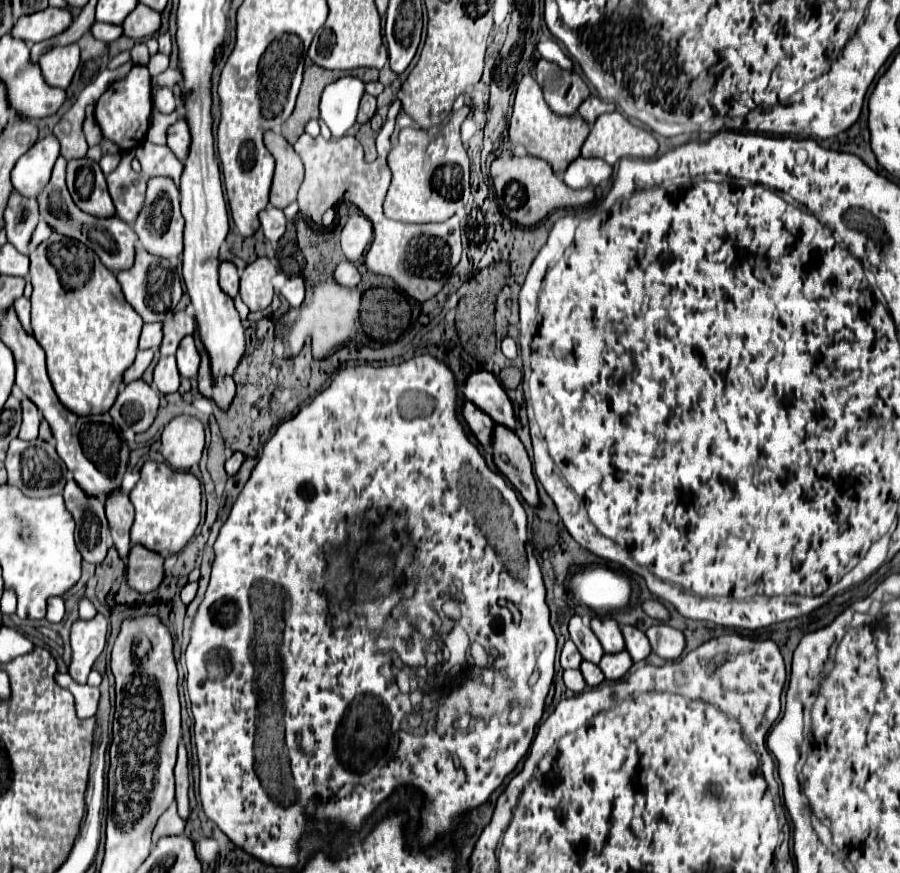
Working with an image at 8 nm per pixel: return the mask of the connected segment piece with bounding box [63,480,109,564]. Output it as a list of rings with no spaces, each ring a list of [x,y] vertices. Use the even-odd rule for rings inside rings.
[[[69,480],[63,490],[63,500],[77,524],[77,548],[85,562],[101,564],[107,556],[109,524],[105,518],[105,508],[97,498],[85,498],[77,482]]]

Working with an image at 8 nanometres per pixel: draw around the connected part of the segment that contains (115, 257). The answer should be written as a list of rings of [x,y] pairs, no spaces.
[[[51,174],[49,184],[47,184],[45,190],[41,190],[41,194],[37,196],[37,204],[39,204],[39,214],[41,214],[41,218],[43,218],[43,220],[45,220],[45,222],[55,230],[55,232],[59,232],[59,234],[63,234],[63,236],[69,236],[69,238],[75,238],[75,240],[83,242],[85,246],[89,246],[89,248],[91,248],[91,250],[101,258],[101,262],[103,262],[111,272],[125,270],[127,266],[133,266],[135,240],[137,240],[137,234],[133,234],[133,228],[131,228],[129,224],[121,222],[121,218],[117,218],[117,216],[109,216],[109,218],[95,218],[95,216],[91,216],[91,214],[79,210],[79,208],[75,206],[75,202],[71,200],[67,188],[65,188],[65,176],[55,180],[53,174]]]

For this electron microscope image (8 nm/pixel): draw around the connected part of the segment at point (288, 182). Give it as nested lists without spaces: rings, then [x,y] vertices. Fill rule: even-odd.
[[[279,132],[263,134],[267,150],[275,158],[275,178],[271,186],[271,204],[285,208],[297,200],[297,190],[303,182],[303,164],[293,146]]]

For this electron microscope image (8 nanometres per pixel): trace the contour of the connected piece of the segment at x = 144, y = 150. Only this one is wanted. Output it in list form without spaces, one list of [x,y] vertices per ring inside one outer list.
[[[143,142],[137,148],[137,160],[141,164],[141,174],[145,178],[151,176],[171,176],[175,182],[181,178],[181,162],[167,146],[157,146],[151,142]]]

